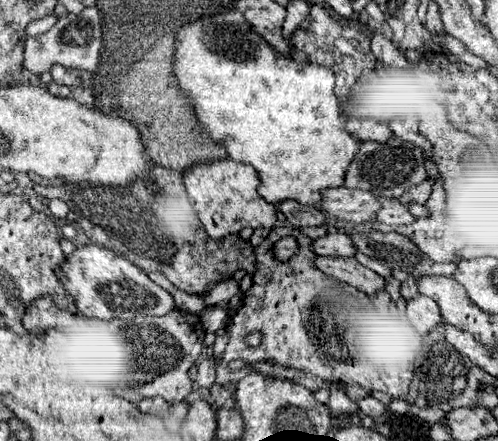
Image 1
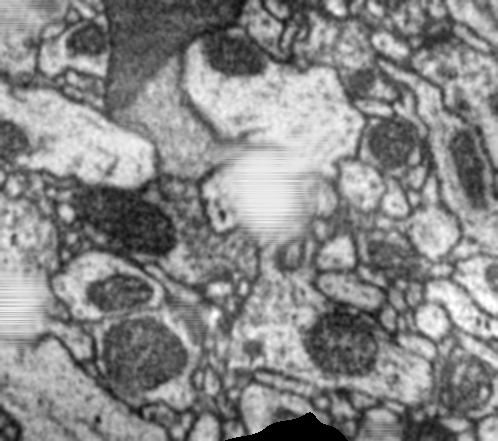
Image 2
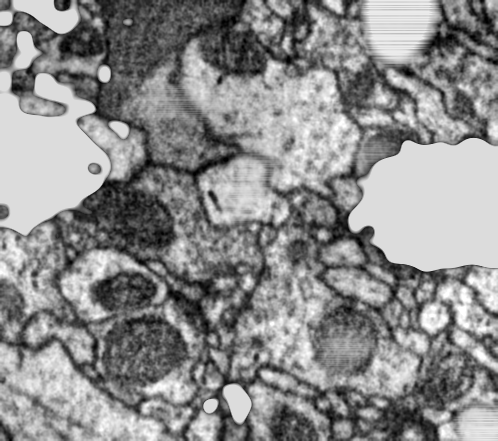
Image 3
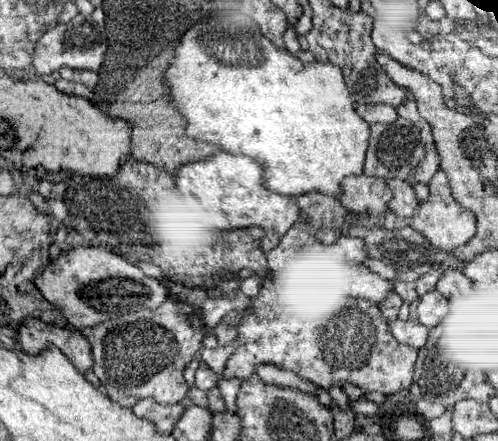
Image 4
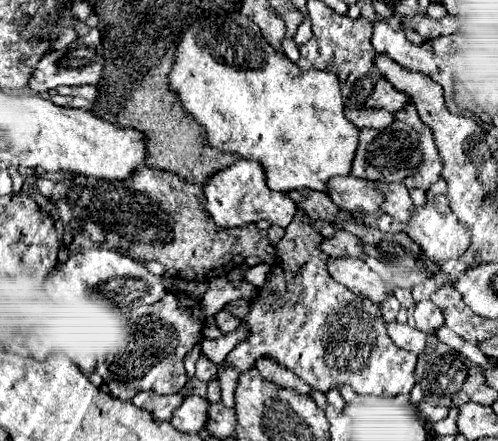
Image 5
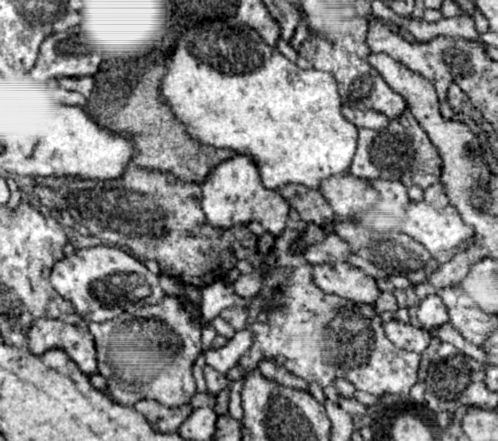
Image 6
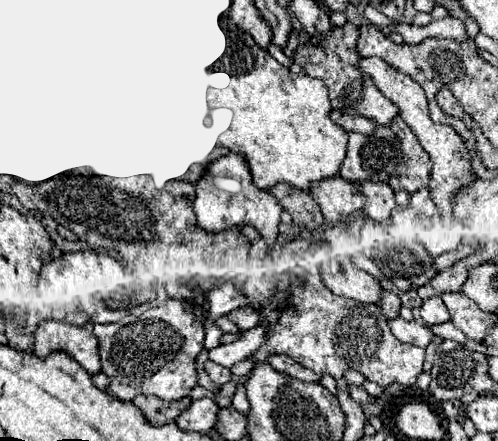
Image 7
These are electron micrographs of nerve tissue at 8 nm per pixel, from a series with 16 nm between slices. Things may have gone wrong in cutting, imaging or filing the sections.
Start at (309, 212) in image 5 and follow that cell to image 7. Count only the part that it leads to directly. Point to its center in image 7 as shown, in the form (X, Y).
(305, 212)

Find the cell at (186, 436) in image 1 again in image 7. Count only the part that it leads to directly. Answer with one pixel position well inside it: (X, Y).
(200, 418)

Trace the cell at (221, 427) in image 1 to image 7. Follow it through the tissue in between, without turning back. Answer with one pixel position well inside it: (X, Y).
(231, 424)

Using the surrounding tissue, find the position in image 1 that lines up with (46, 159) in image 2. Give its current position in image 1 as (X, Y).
(29, 159)

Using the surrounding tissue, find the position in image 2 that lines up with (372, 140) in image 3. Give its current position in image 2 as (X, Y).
(374, 128)

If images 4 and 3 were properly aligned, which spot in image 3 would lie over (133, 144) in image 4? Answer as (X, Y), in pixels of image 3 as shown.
(148, 150)

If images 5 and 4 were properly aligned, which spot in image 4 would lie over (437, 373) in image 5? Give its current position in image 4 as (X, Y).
(436, 369)

